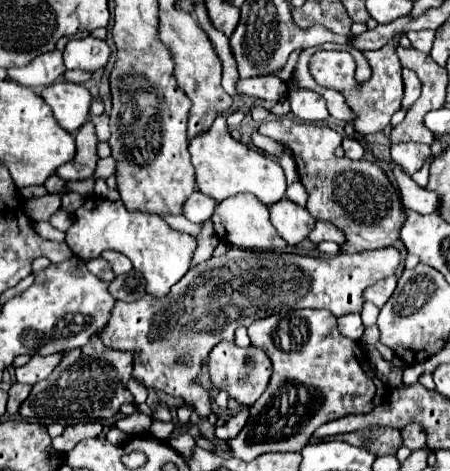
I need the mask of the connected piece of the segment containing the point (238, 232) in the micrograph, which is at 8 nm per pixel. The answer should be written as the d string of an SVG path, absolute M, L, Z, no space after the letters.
M241 193L241 195L233 195L225 201L221 201L211 217L215 233L221 241L231 243L235 247L243 247L243 249L277 249L277 247L285 247L287 243L277 235L275 227L269 221L269 209L267 205L261 205L261 201L257 201L257 197L249 195L249 193Z

